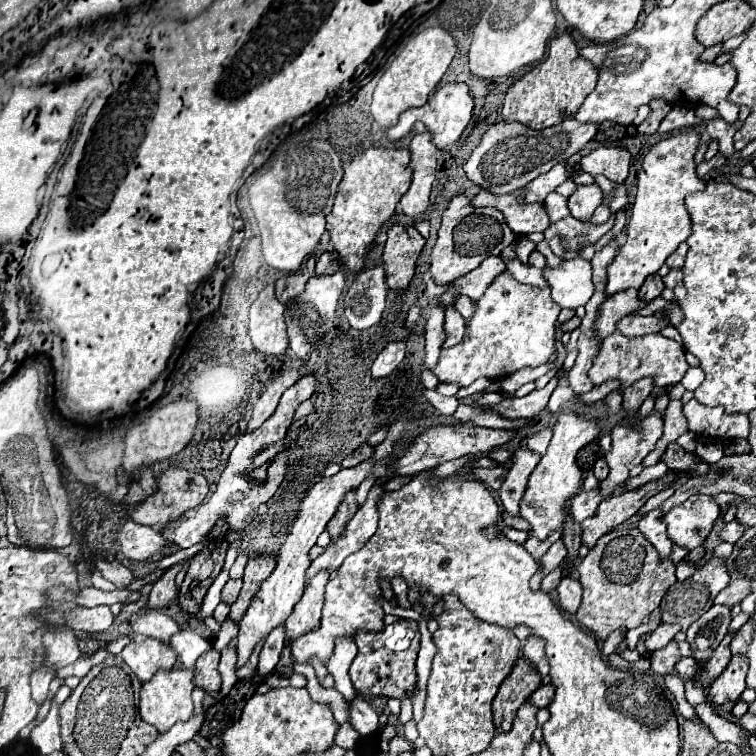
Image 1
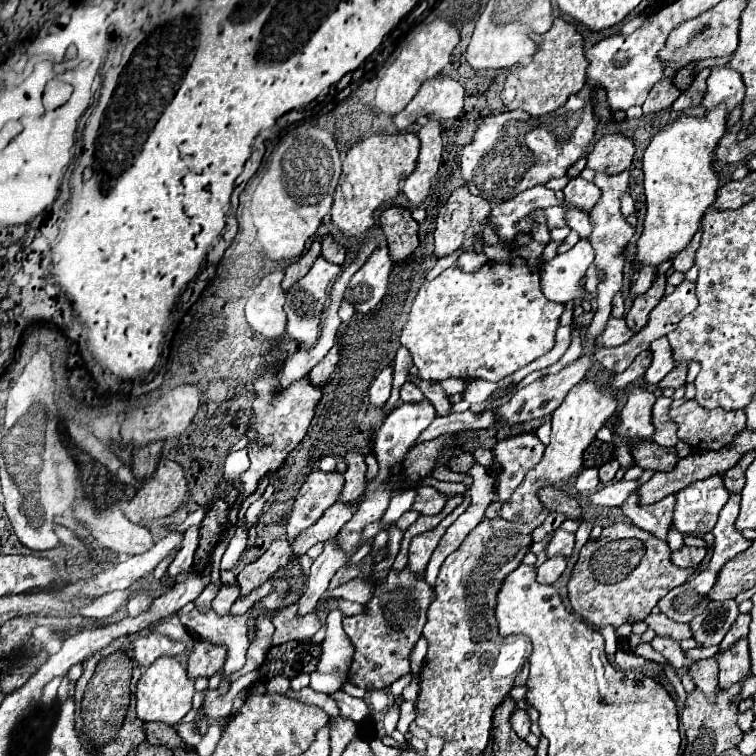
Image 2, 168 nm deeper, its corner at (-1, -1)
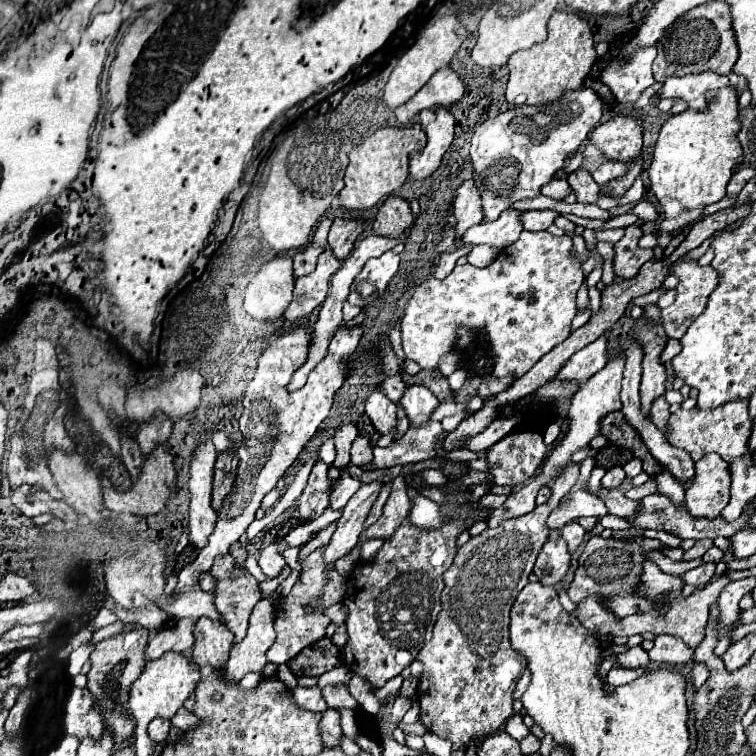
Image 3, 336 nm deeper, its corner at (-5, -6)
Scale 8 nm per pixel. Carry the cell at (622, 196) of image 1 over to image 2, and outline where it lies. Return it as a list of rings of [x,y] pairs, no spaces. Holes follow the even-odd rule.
[[[628,169],[618,173],[618,175],[608,175],[608,173],[596,173],[594,175],[594,185],[602,189],[602,197],[598,201],[598,205],[592,209],[592,233],[588,235],[588,241],[590,245],[594,247],[596,251],[596,269],[598,271],[604,271],[604,281],[598,283],[598,309],[596,309],[596,315],[588,327],[588,345],[594,345],[596,337],[604,331],[604,325],[610,317],[610,301],[612,297],[622,289],[622,267],[624,267],[624,257],[620,255],[622,249],[626,247],[626,243],[634,237],[636,229],[632,225],[628,225],[628,221],[624,219],[624,215],[620,213],[620,195],[628,191]]]

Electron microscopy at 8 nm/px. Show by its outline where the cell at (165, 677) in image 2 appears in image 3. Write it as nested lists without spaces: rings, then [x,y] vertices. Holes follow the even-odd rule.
[[[168,652],[162,658],[152,660],[144,666],[144,672],[130,688],[130,700],[126,704],[132,718],[136,720],[136,730],[134,730],[136,744],[140,746],[146,744],[146,728],[154,718],[170,720],[182,708],[184,700],[194,692],[198,680],[200,680],[200,670],[196,666],[192,668],[192,662],[184,654]]]

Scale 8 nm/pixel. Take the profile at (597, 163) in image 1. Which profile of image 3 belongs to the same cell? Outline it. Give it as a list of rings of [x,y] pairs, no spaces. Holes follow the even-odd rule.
[[[616,116],[594,128],[590,142],[604,158],[632,164],[642,150],[642,126],[632,116]]]

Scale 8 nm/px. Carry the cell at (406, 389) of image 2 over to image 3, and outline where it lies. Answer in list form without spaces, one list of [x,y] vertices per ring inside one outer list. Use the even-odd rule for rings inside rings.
[[[400,374],[388,376],[388,378],[380,384],[380,388],[388,394],[388,398],[390,398],[392,402],[400,402],[400,398],[402,398],[402,396],[406,394],[406,390],[408,390],[408,386],[404,384],[404,380],[402,380]]]

